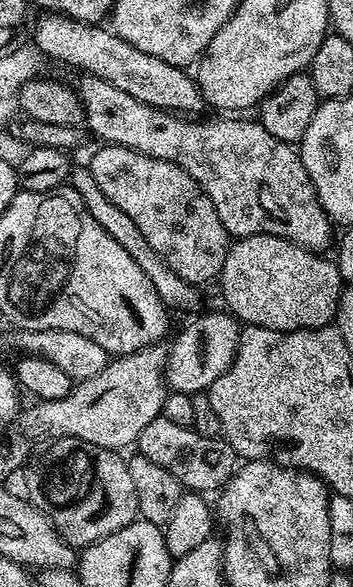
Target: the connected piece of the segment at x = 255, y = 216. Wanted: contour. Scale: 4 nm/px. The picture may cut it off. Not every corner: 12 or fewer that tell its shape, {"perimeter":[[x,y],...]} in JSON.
{"perimeter":[[99,77],[99,142],[178,165],[231,238],[330,241],[301,152],[257,120],[198,119]]}

